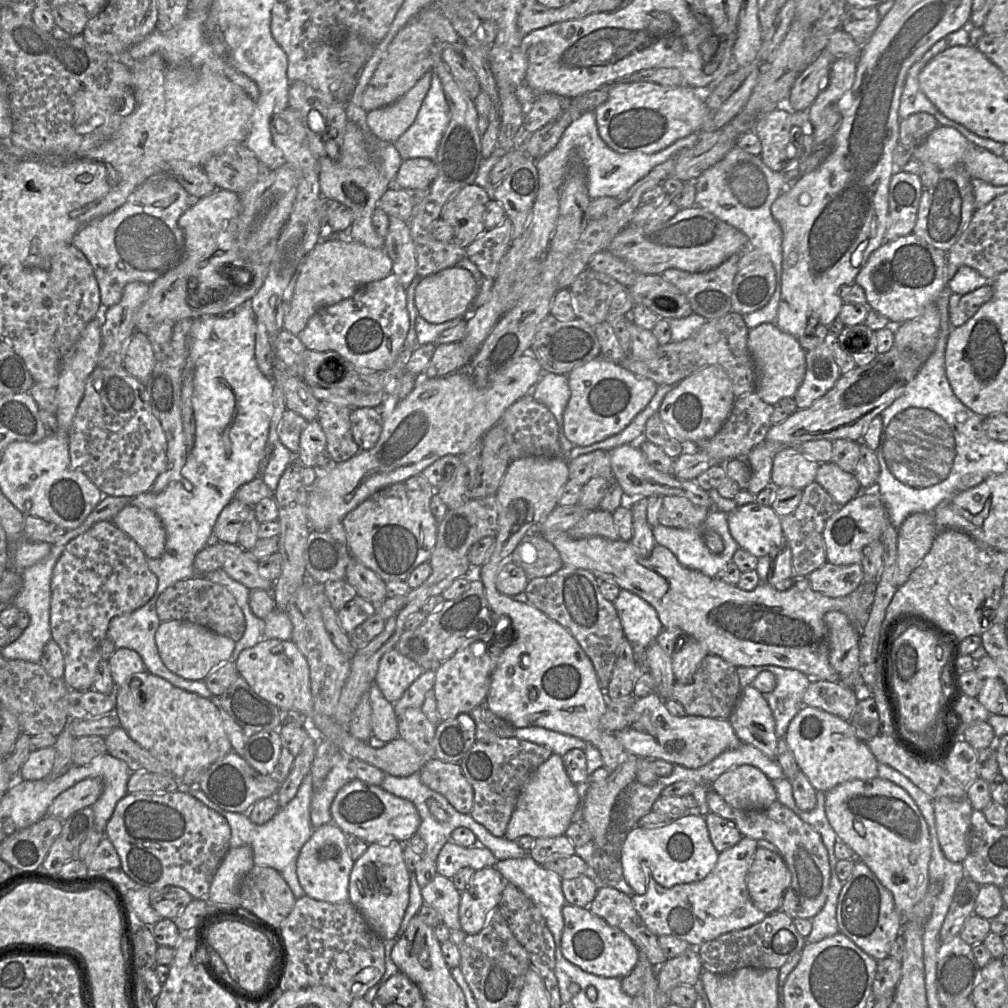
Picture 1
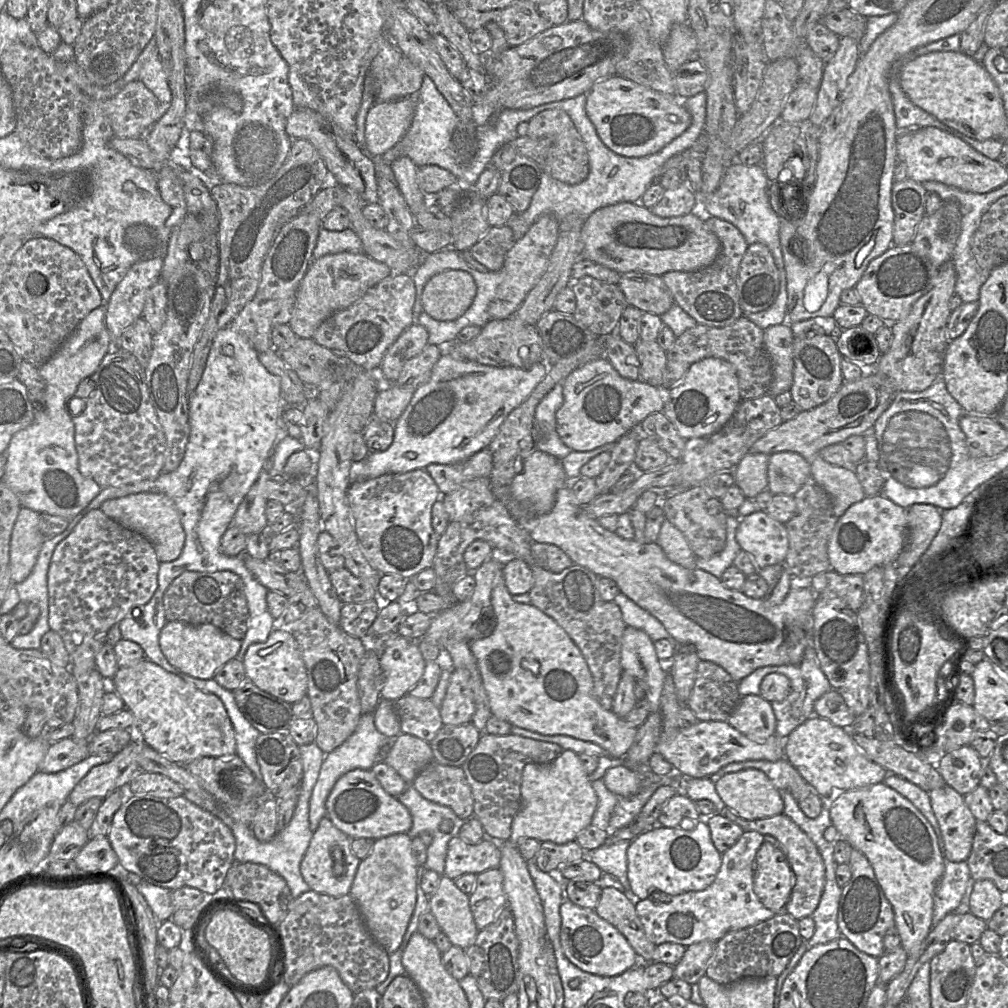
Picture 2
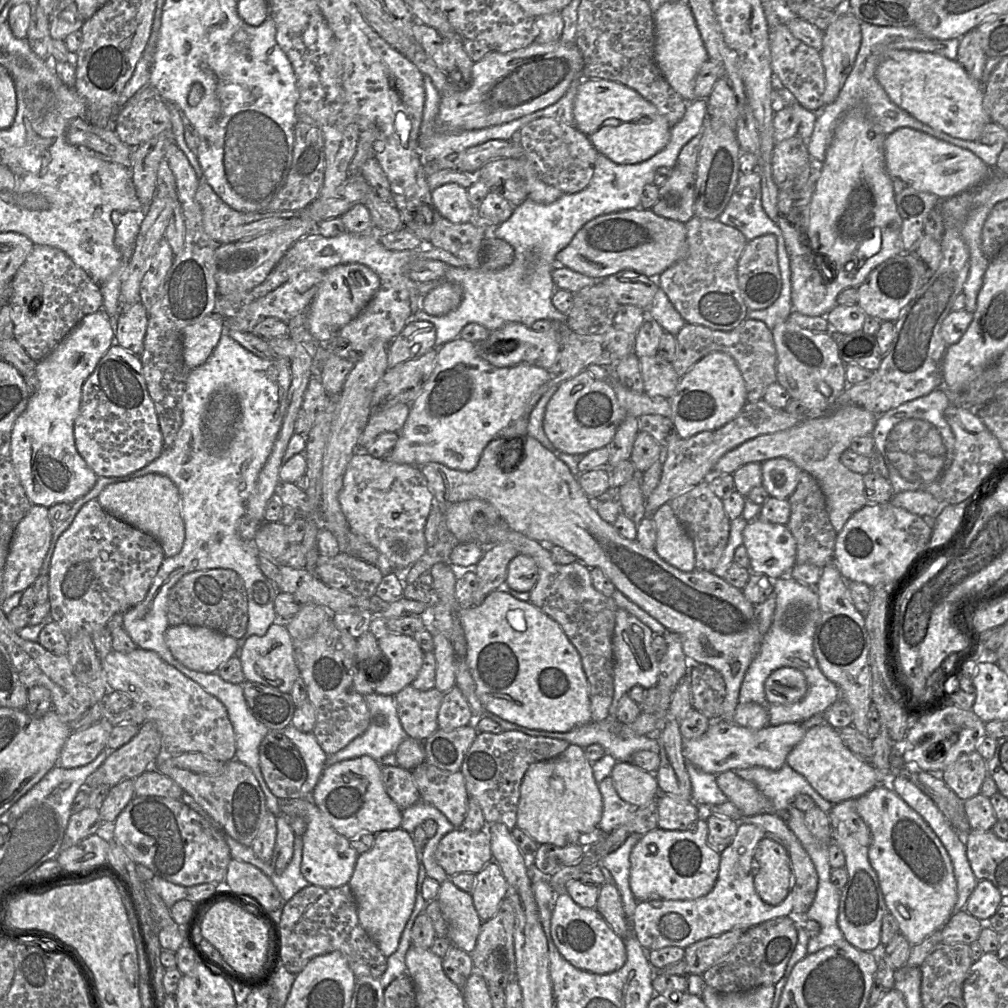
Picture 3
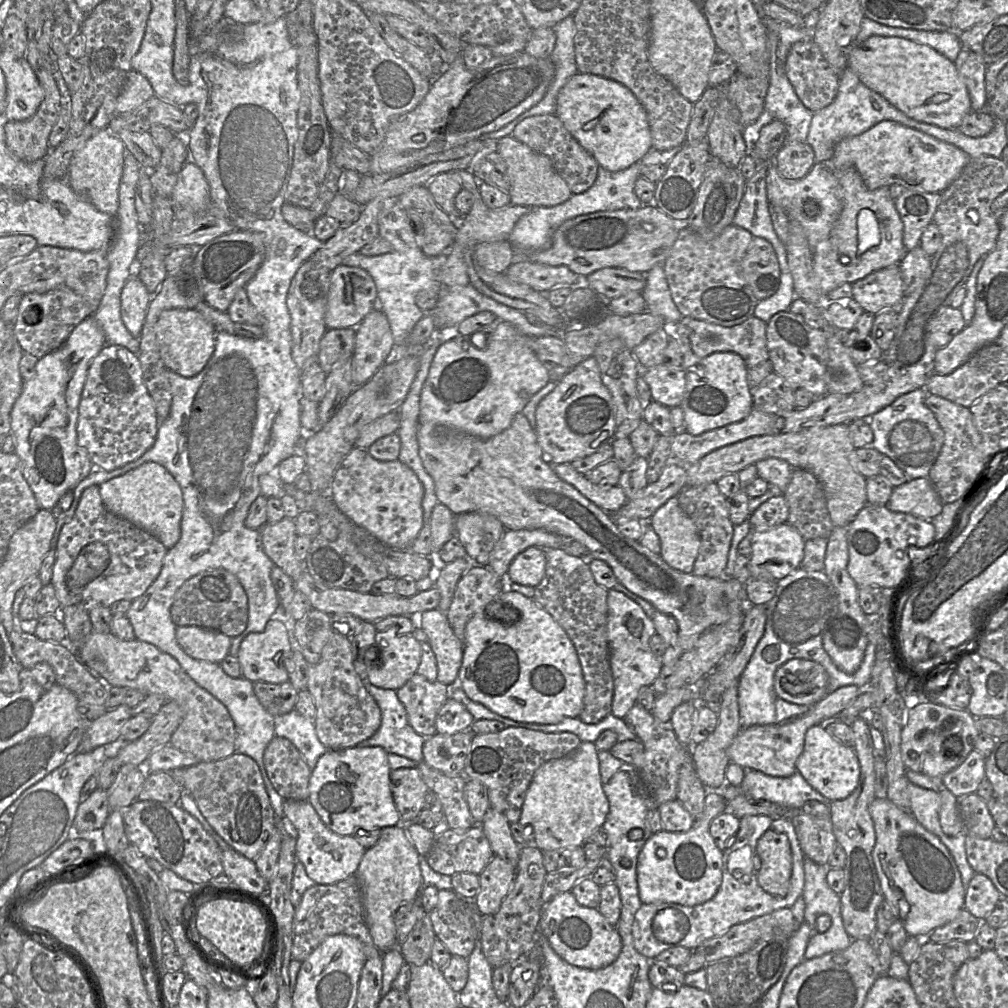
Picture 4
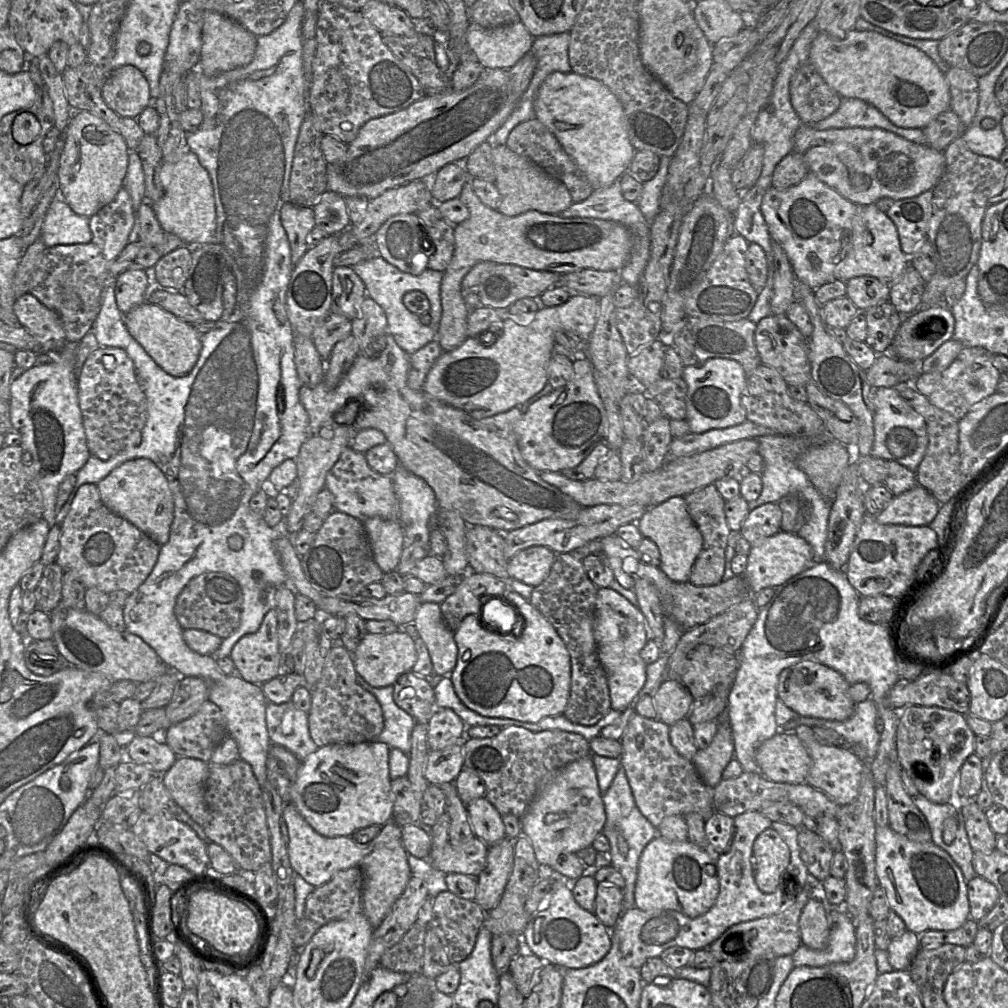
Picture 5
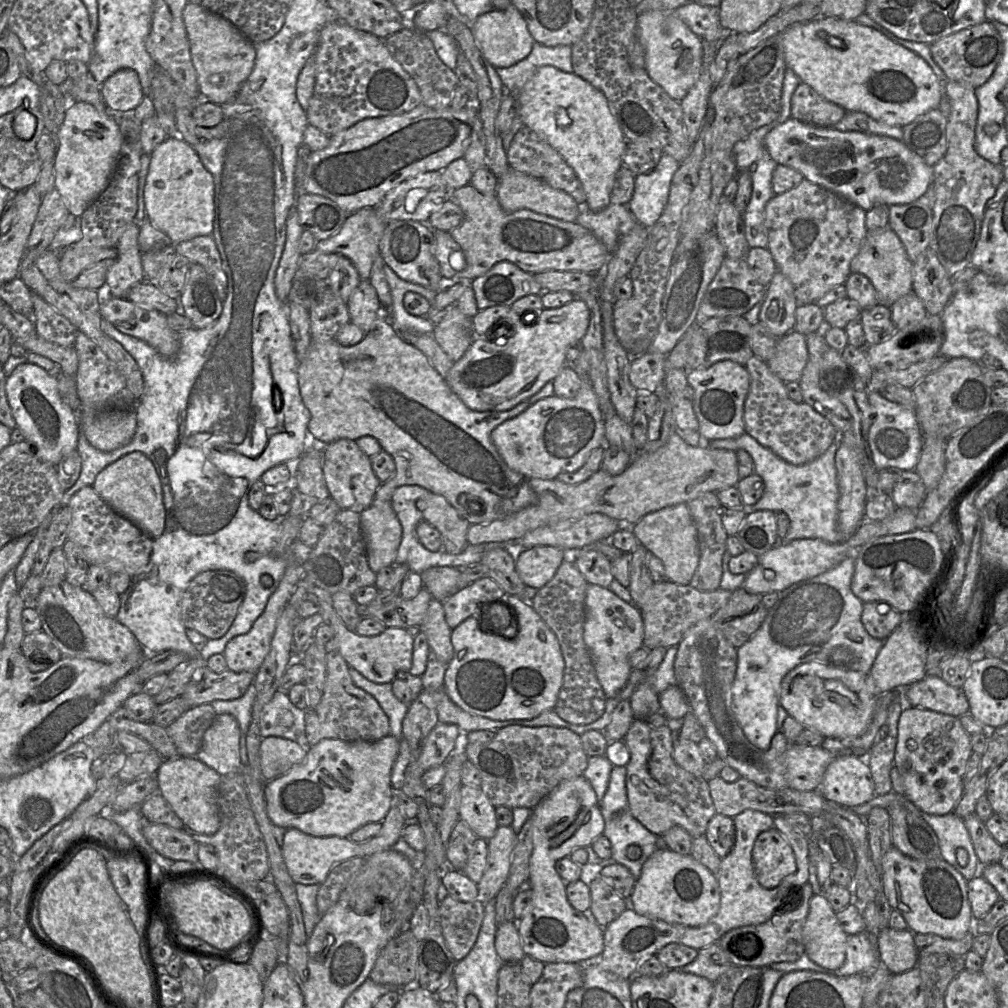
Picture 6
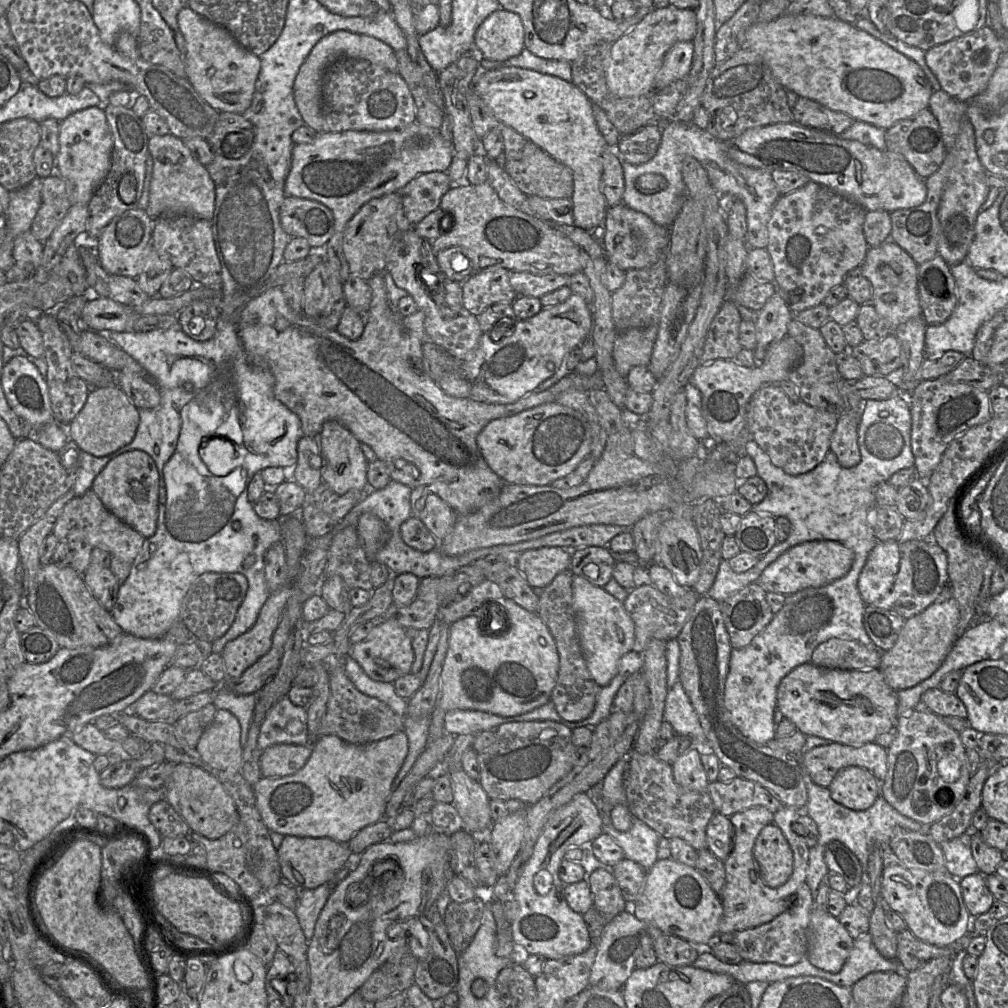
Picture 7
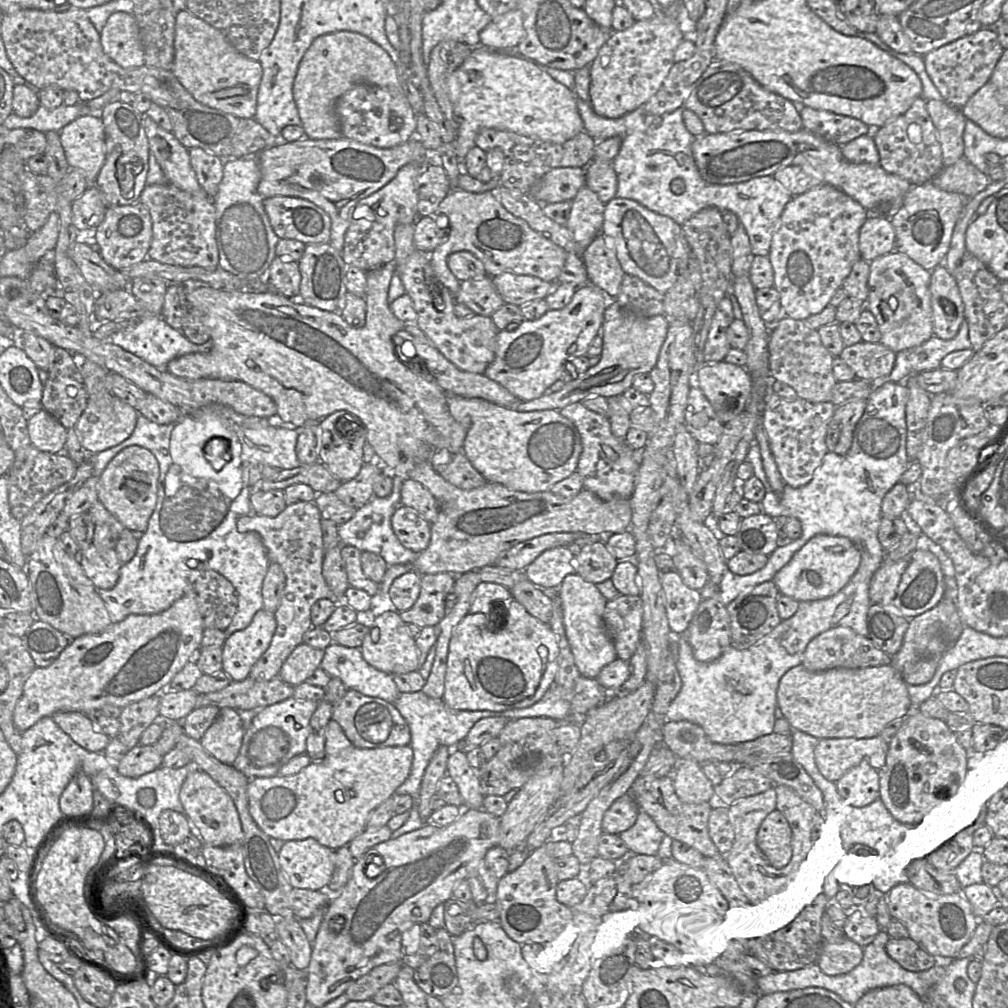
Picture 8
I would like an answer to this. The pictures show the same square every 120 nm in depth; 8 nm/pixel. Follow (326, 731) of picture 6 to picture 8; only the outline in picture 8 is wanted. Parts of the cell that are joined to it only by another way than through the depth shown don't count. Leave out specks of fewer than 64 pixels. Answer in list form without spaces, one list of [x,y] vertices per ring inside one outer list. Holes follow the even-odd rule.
[[[348,689],[345,696],[332,705],[332,720],[336,721],[349,741],[358,748],[379,748],[410,745],[410,729],[393,703]]]

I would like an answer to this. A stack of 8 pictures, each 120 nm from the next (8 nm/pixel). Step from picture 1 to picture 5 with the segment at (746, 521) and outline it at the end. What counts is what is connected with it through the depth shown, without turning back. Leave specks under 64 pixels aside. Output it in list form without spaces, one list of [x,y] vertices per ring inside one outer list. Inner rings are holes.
[[[780,530],[775,535],[751,547],[748,563],[743,574],[750,591],[756,594],[764,588],[775,588],[803,572],[814,562],[811,546],[795,533]]]

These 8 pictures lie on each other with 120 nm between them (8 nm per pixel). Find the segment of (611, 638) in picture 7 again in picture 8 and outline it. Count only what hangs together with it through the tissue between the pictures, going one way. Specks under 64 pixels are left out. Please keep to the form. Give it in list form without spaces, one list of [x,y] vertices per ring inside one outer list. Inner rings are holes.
[[[579,574],[565,576],[558,587],[558,597],[563,610],[565,636],[581,676],[597,678],[600,671],[617,658],[614,644],[606,630],[603,613],[607,599],[597,586],[587,582]]]

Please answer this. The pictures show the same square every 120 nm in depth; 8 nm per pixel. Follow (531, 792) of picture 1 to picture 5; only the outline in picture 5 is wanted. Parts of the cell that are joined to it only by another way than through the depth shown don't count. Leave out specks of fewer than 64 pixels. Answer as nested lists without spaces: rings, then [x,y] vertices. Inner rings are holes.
[[[592,755],[577,759],[545,778],[521,818],[522,835],[529,838],[536,859],[550,868],[559,855],[576,853],[591,846],[603,830],[606,812]]]

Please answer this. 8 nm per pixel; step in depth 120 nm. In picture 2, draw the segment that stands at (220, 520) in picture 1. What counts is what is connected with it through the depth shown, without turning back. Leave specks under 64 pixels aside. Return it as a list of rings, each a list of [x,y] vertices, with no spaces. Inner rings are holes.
[[[256,480],[240,502],[230,525],[239,528],[246,535],[261,532],[268,524],[266,502],[263,485],[258,485]]]

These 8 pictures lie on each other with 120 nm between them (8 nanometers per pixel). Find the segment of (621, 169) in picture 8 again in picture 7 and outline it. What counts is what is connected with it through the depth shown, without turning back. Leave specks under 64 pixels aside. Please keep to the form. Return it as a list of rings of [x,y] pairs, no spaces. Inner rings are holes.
[[[675,119],[668,120],[663,125],[657,153],[650,161],[640,165],[622,161],[622,203],[646,214],[658,225],[671,227],[687,199],[686,184],[682,176],[682,162],[687,156],[694,157],[704,167],[717,193],[730,194],[744,202],[747,221],[746,242],[749,248],[767,248],[768,222],[773,207],[781,196],[771,172],[737,163],[729,156],[727,141],[716,139],[706,129],[696,126],[693,121],[685,123]]]

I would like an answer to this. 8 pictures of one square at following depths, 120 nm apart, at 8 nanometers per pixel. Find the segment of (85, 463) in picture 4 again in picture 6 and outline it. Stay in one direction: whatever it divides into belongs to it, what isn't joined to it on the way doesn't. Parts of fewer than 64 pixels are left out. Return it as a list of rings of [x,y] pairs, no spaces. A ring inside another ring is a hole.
[[[32,363],[20,364],[6,378],[6,395],[17,428],[23,433],[24,441],[36,448],[40,459],[58,465],[64,456],[77,450],[78,412],[63,401],[54,374]]]

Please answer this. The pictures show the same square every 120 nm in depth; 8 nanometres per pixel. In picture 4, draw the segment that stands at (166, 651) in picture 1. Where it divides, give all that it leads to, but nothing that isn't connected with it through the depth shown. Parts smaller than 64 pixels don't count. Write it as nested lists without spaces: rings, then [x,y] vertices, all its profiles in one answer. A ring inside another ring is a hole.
[[[179,626],[176,639],[190,657],[211,663],[220,663],[231,647],[232,638],[212,629],[197,626]]]

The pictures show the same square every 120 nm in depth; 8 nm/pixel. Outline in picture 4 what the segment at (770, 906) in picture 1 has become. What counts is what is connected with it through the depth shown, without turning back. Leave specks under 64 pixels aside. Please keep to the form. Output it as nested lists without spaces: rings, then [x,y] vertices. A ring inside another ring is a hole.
[[[768,829],[757,841],[756,854],[760,863],[759,886],[772,896],[784,897],[792,874],[792,854],[787,837]]]

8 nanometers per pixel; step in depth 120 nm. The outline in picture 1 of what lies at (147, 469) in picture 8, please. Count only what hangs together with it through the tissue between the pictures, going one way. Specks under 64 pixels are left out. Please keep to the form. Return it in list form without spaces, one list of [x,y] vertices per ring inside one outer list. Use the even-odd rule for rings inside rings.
[[[127,505],[116,514],[112,522],[135,540],[147,558],[159,558],[164,553],[166,532],[152,510]]]

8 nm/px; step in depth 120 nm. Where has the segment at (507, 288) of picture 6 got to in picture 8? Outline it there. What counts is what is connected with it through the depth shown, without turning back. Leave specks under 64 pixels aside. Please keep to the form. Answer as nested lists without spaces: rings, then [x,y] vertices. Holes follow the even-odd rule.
[[[488,275],[460,282],[454,301],[482,316],[491,316],[504,303]]]

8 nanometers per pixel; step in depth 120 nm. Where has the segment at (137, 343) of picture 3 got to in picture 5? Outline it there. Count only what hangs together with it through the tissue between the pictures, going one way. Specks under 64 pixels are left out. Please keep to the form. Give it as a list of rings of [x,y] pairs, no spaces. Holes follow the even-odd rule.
[[[130,269],[115,278],[115,299],[119,310],[125,315],[146,302],[148,277],[144,269]]]

